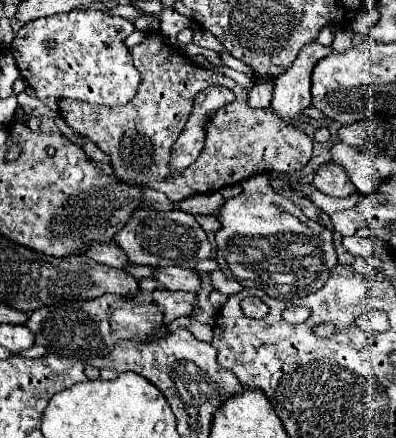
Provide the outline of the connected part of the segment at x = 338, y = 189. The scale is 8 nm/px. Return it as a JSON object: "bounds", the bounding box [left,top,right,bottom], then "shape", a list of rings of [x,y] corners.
{"bounds":[314,163,356,197],"shape":[[[324,163],[314,175],[314,187],[330,197],[350,197],[356,193],[354,183],[346,171],[336,163]]]}

